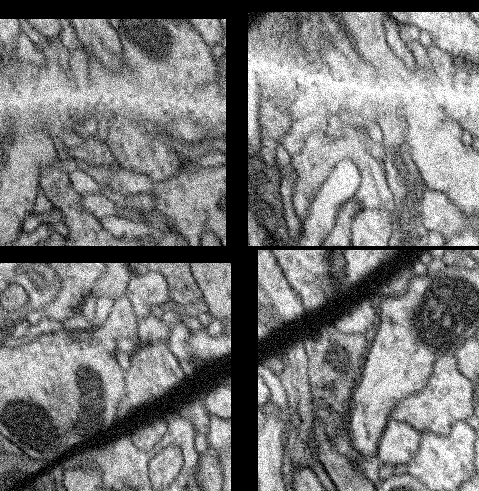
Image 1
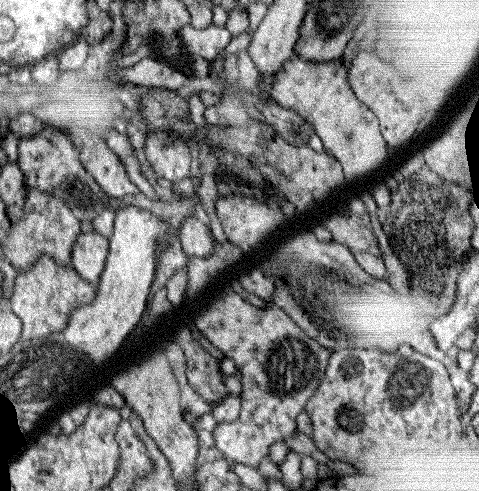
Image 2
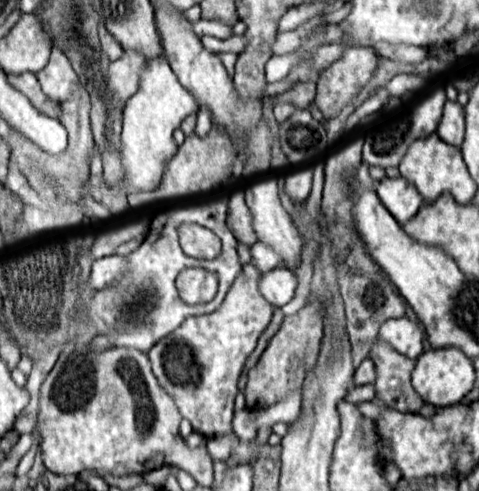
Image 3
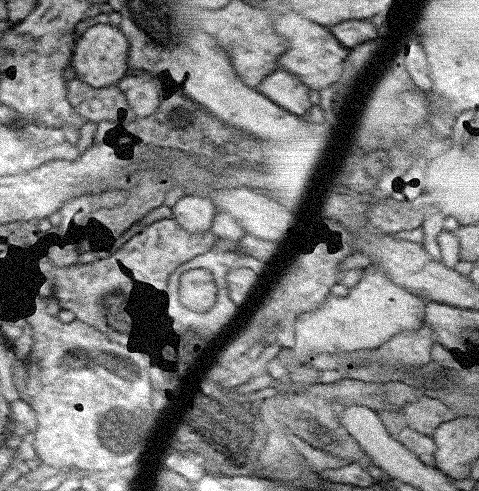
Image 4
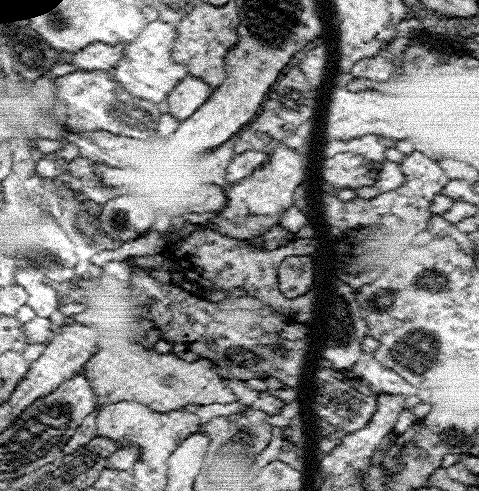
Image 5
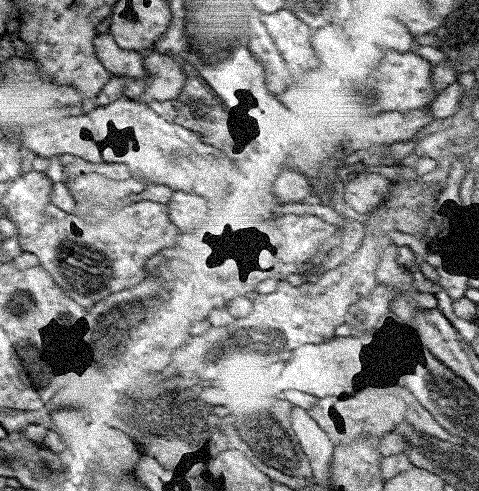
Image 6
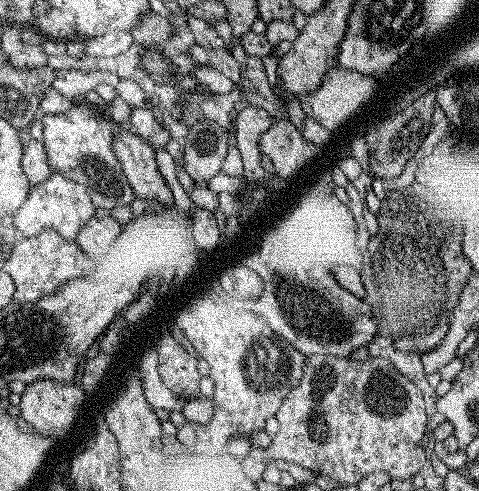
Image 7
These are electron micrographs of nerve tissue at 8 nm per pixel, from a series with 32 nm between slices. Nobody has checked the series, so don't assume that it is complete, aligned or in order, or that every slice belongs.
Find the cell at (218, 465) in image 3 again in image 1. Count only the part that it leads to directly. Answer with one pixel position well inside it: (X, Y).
(143, 291)

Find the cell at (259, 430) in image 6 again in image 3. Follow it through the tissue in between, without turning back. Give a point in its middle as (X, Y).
(58, 177)

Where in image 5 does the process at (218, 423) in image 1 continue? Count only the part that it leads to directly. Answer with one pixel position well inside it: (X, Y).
(296, 220)

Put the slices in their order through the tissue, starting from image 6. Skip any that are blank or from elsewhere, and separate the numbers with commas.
6, 2, 5, 7, 4, 3, 1

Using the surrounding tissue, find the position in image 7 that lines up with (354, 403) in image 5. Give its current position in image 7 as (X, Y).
(420, 328)

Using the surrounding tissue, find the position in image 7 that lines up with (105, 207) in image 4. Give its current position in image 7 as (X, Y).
(154, 365)

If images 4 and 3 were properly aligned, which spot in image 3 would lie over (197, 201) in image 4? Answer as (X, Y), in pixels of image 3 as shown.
(288, 283)

